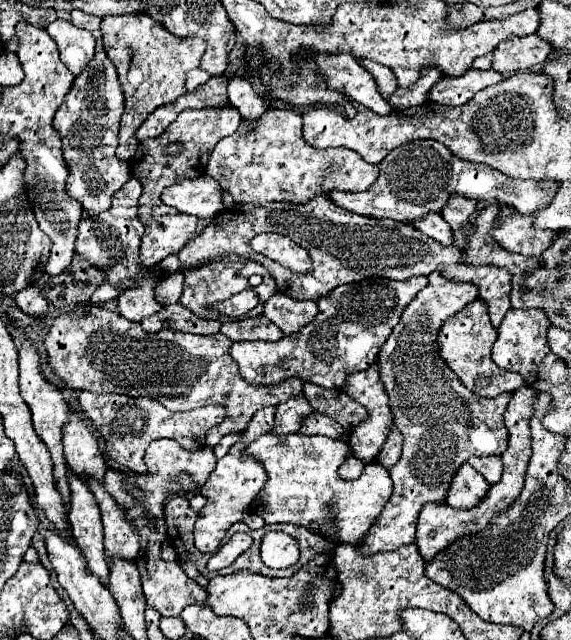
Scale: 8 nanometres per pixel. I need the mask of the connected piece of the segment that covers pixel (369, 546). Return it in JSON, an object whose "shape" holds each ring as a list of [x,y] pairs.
{"shape":[[[432,272],[430,284],[410,302],[380,350],[380,380],[390,396],[394,426],[404,436],[404,450],[400,460],[388,470],[394,482],[390,500],[378,514],[378,520],[374,520],[374,528],[356,544],[362,556],[374,556],[374,552],[390,552],[412,544],[422,504],[442,504],[454,472],[458,472],[470,456],[502,454],[504,448],[508,448],[508,430],[502,416],[512,394],[480,398],[464,388],[458,376],[438,356],[438,328],[448,316],[476,298],[478,288],[474,288],[474,284],[452,282],[440,272]]]}

